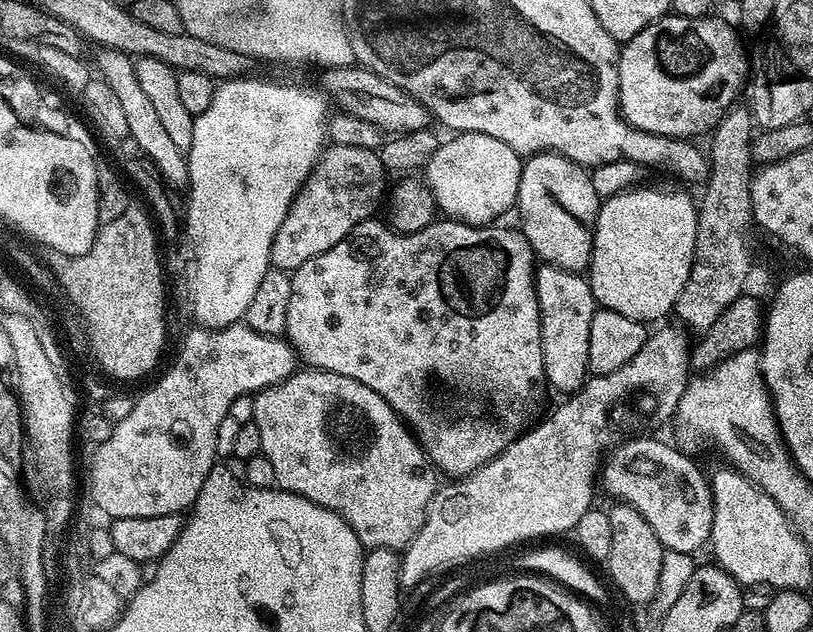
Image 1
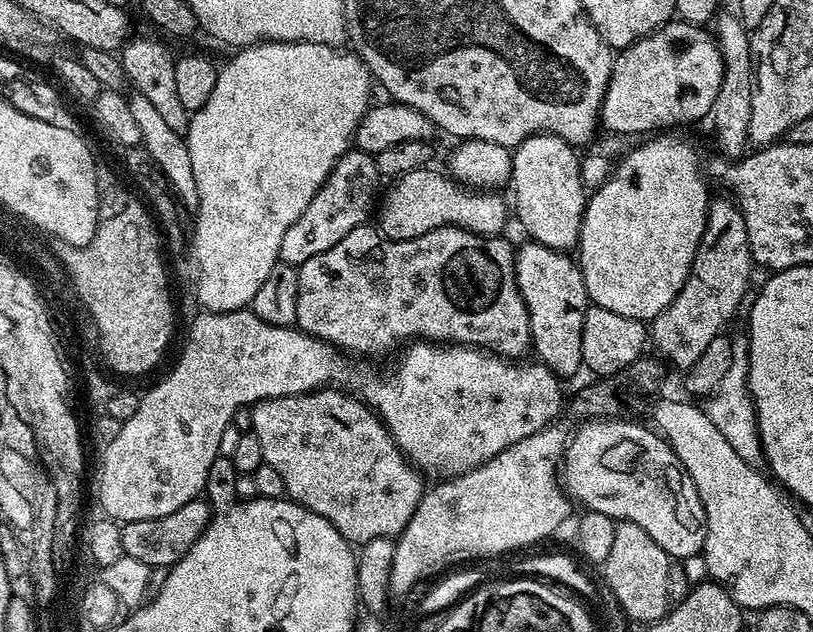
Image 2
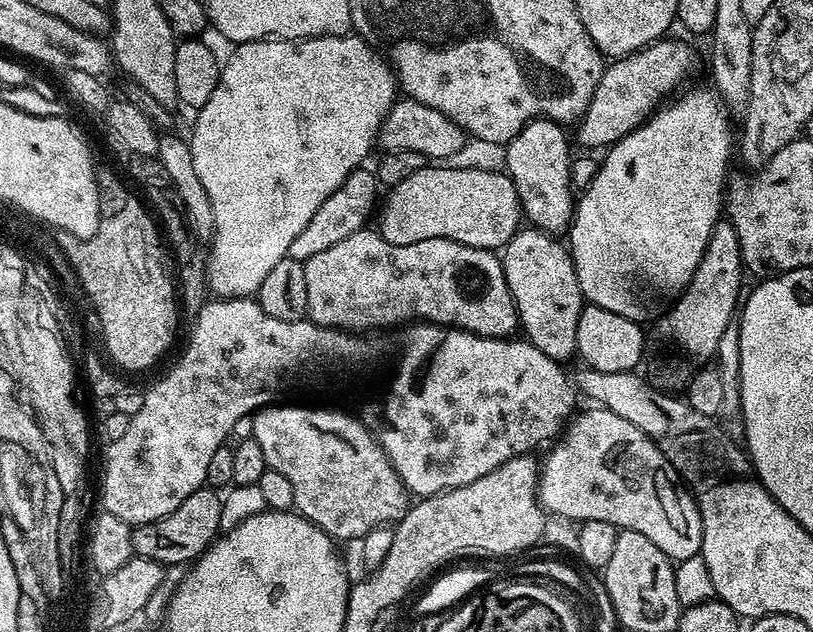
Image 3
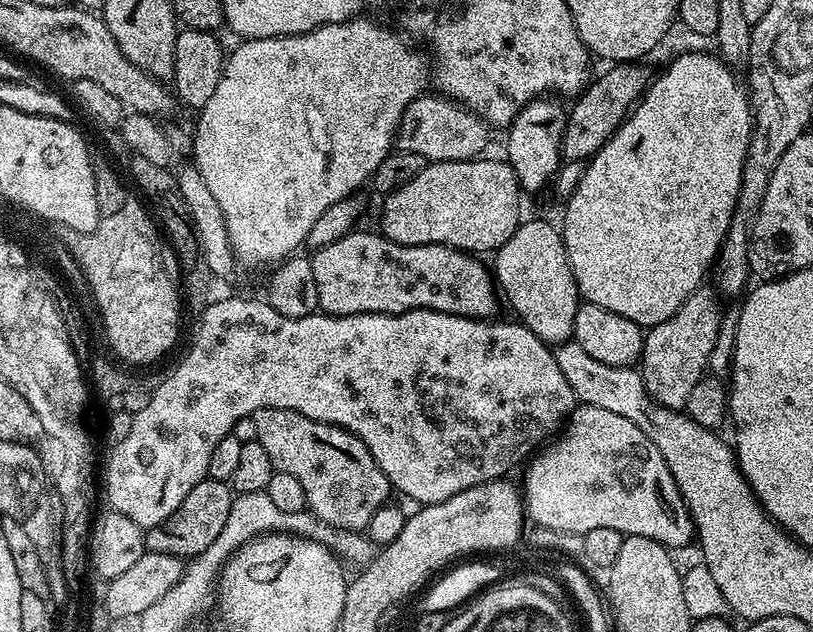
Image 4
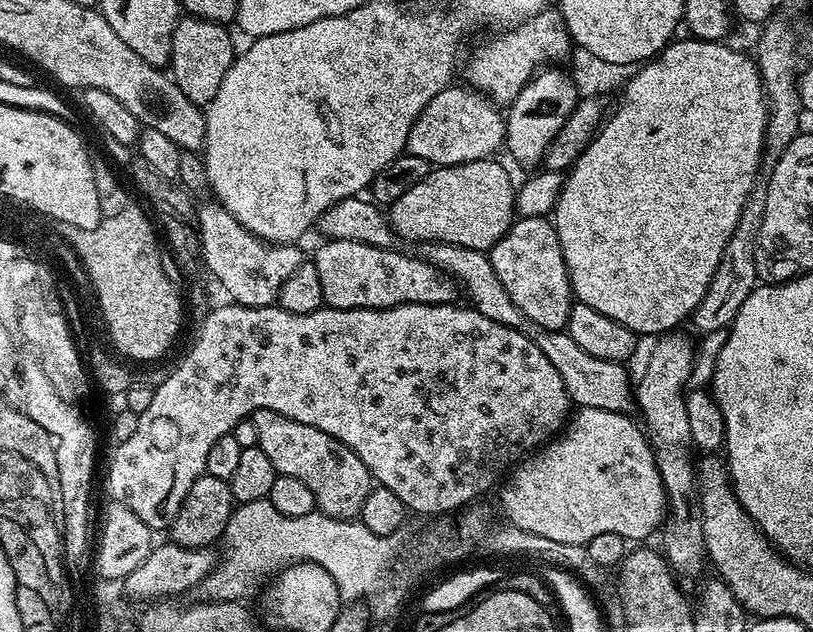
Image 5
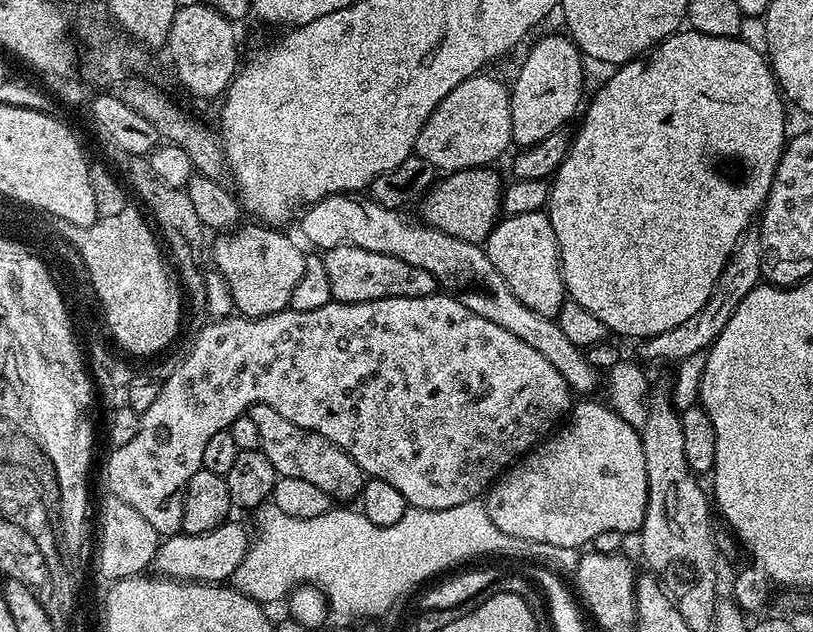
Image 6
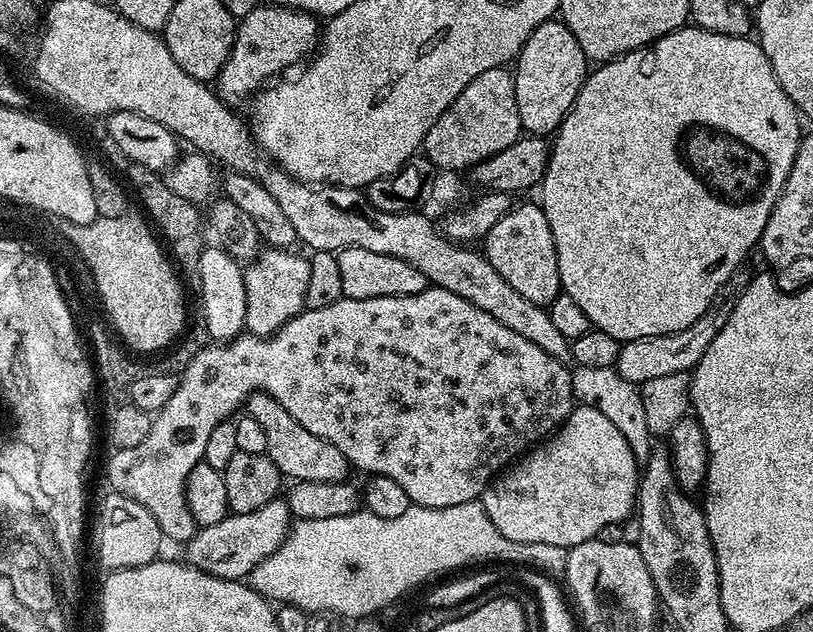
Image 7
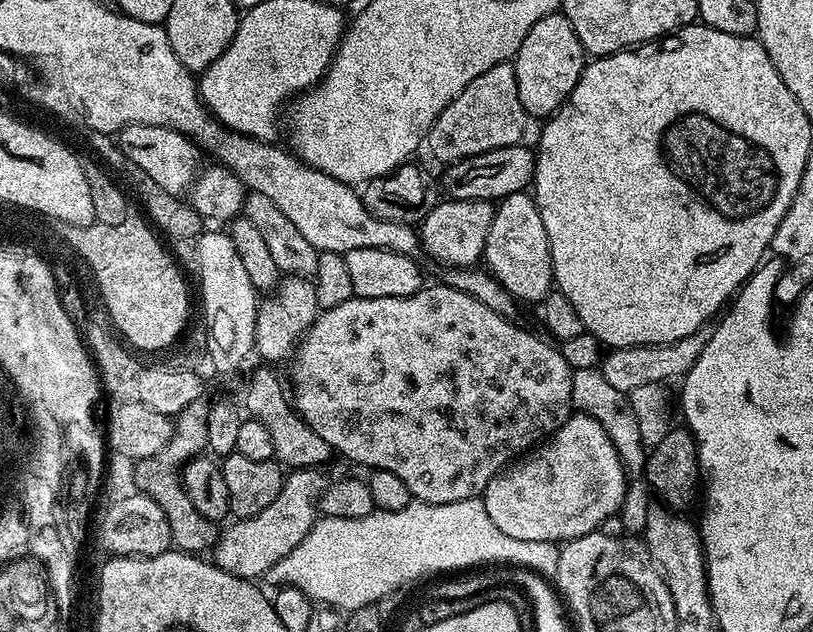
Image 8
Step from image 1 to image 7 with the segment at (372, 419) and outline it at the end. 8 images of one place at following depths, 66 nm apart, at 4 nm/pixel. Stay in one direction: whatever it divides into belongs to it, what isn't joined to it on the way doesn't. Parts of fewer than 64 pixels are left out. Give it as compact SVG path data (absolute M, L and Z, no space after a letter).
M255 392L246 401L246 415L262 426L268 447L266 455L272 459L274 466L278 466L281 477L292 482L305 480L320 483L338 483L349 479L350 465L342 450L318 438L318 434L310 434L306 426L298 426L298 422L294 422L294 418L286 414L286 410L273 396L268 396L265 392Z

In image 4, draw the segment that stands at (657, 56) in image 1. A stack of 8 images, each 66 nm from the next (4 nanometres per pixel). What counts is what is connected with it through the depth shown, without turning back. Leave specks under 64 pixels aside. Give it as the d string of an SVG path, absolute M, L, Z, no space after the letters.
M616 62L609 72L593 79L588 87L575 97L573 108L569 107L564 121L564 133L560 139L560 155L564 160L587 161L596 155L603 144L624 123L630 109L643 96L650 83L648 72L636 62Z

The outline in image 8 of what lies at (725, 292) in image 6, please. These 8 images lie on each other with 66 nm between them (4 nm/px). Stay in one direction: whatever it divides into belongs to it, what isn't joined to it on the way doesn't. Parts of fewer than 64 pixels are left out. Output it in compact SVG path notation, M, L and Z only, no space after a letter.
M705 326L699 328L694 334L686 334L686 338L678 338L669 344L643 344L629 348L613 348L603 353L598 365L599 372L605 376L616 390L625 394L630 393L636 386L646 383L664 384L668 380L679 381L694 362L698 362L698 354L710 342L712 328Z

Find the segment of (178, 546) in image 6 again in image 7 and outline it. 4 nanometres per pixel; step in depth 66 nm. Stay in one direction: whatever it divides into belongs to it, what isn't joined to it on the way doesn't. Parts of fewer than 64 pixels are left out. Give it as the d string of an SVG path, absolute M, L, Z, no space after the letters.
M276 497L262 506L262 510L249 514L229 513L221 522L213 526L200 528L184 546L185 561L204 573L214 574L218 578L243 579L252 572L254 566L276 552L288 536L292 525L292 515L285 499Z

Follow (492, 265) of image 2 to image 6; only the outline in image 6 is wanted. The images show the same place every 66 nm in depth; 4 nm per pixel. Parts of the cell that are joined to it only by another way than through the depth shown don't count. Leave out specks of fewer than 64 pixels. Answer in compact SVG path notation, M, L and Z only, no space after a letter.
M339 244L323 253L326 274L330 278L330 290L337 304L357 304L395 296L431 296L437 291L436 279L402 258L390 254L374 254L358 246Z

